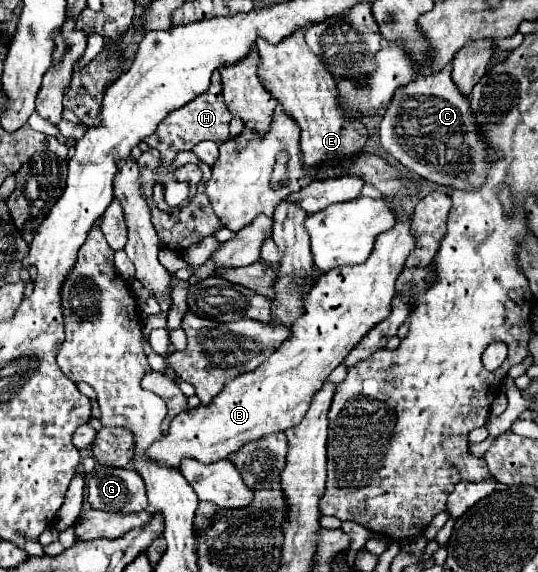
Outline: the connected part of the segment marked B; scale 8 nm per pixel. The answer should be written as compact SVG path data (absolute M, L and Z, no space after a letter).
M402 214L398 216L396 226L378 236L376 246L364 264L334 268L316 280L314 288L308 292L304 316L292 326L290 340L256 370L228 380L212 404L200 404L198 408L190 408L176 416L168 434L160 436L160 440L148 448L148 456L176 470L186 458L210 464L226 460L252 440L300 424L312 396L322 388L330 372L344 362L370 328L390 314L390 302L396 294L394 282L414 246L410 222L406 222Z

